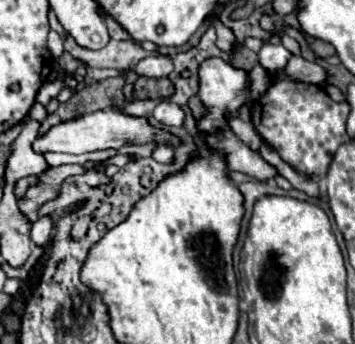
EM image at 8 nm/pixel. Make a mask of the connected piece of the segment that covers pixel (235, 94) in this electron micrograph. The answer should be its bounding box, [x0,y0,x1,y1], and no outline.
[198,58,248,132]

